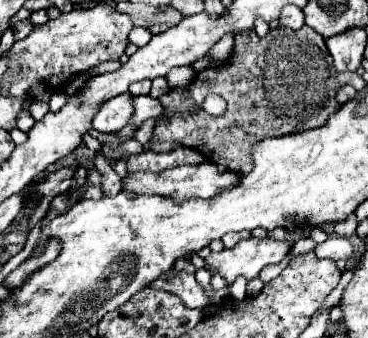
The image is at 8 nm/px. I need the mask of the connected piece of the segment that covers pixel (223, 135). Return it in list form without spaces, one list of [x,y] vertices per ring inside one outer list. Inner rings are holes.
[[[304,25],[298,31],[276,27],[270,29],[266,37],[258,37],[256,31],[242,31],[236,35],[230,63],[196,73],[188,95],[182,91],[168,91],[160,97],[168,115],[154,127],[152,151],[170,151],[176,145],[184,145],[226,169],[240,173],[242,167],[248,167],[250,171],[250,149],[254,143],[266,137],[320,127],[340,109],[334,97],[338,87],[350,83],[350,79],[352,71],[338,73],[334,69],[324,37],[312,27]],[[208,93],[218,93],[226,99],[228,109],[222,117],[212,117],[202,109],[192,113],[192,107],[202,105]]]

